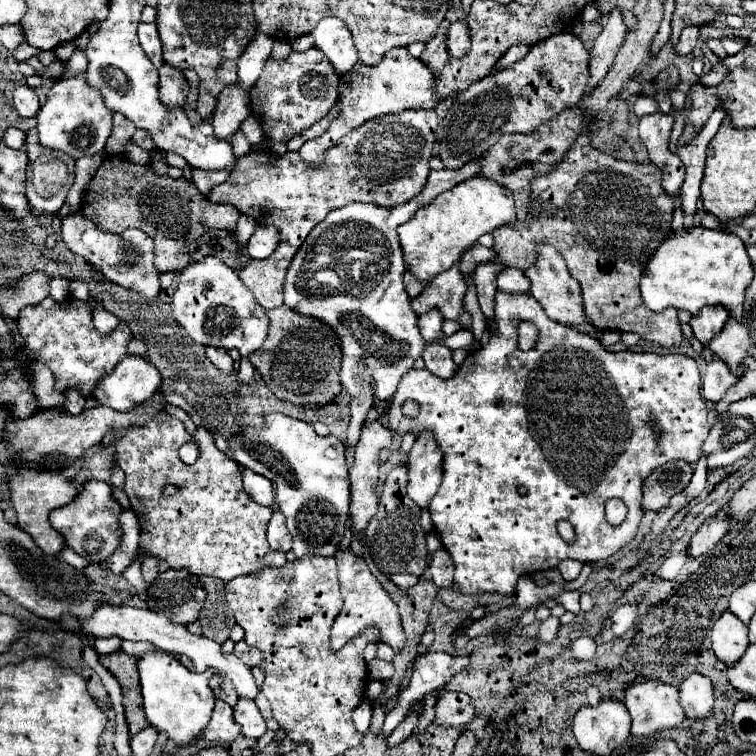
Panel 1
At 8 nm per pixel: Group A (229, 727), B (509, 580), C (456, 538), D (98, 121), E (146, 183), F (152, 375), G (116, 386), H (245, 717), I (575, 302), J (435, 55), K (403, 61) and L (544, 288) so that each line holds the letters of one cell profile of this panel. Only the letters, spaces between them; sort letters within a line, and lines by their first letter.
A
B C
D
E
F G
H
I L
J
K

